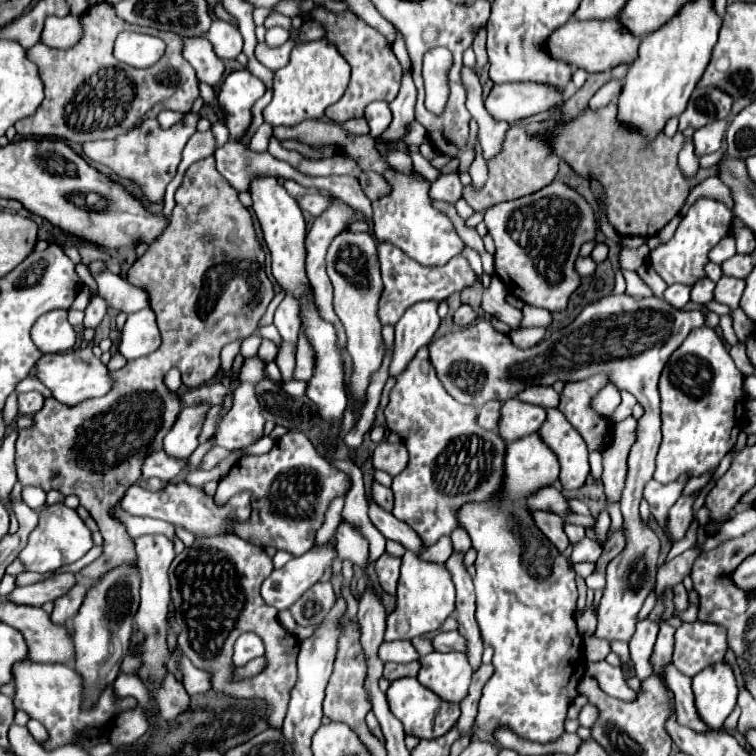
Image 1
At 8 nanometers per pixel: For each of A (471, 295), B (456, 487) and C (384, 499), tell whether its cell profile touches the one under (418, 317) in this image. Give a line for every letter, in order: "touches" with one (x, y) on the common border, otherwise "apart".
A: apart
B: touches (411, 360)
C: apart

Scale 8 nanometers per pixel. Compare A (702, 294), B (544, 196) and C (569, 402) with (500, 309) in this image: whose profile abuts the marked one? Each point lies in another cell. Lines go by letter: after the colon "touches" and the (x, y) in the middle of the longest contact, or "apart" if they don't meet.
A: apart
B: touches (504, 284)
C: apart

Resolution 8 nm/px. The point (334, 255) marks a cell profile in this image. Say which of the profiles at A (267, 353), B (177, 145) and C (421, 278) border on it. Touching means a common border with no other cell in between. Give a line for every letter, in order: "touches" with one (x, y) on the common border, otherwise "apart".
A: apart
B: apart
C: touches (382, 282)

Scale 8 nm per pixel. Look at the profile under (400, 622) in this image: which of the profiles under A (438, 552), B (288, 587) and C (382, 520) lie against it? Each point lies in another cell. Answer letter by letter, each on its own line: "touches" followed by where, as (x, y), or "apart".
A: touches (430, 561)
B: apart
C: touches (412, 552)

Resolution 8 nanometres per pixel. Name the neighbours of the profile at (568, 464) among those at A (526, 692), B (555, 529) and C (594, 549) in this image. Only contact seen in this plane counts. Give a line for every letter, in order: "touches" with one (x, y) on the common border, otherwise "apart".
A: touches (552, 452)
B: apart
C: apart

